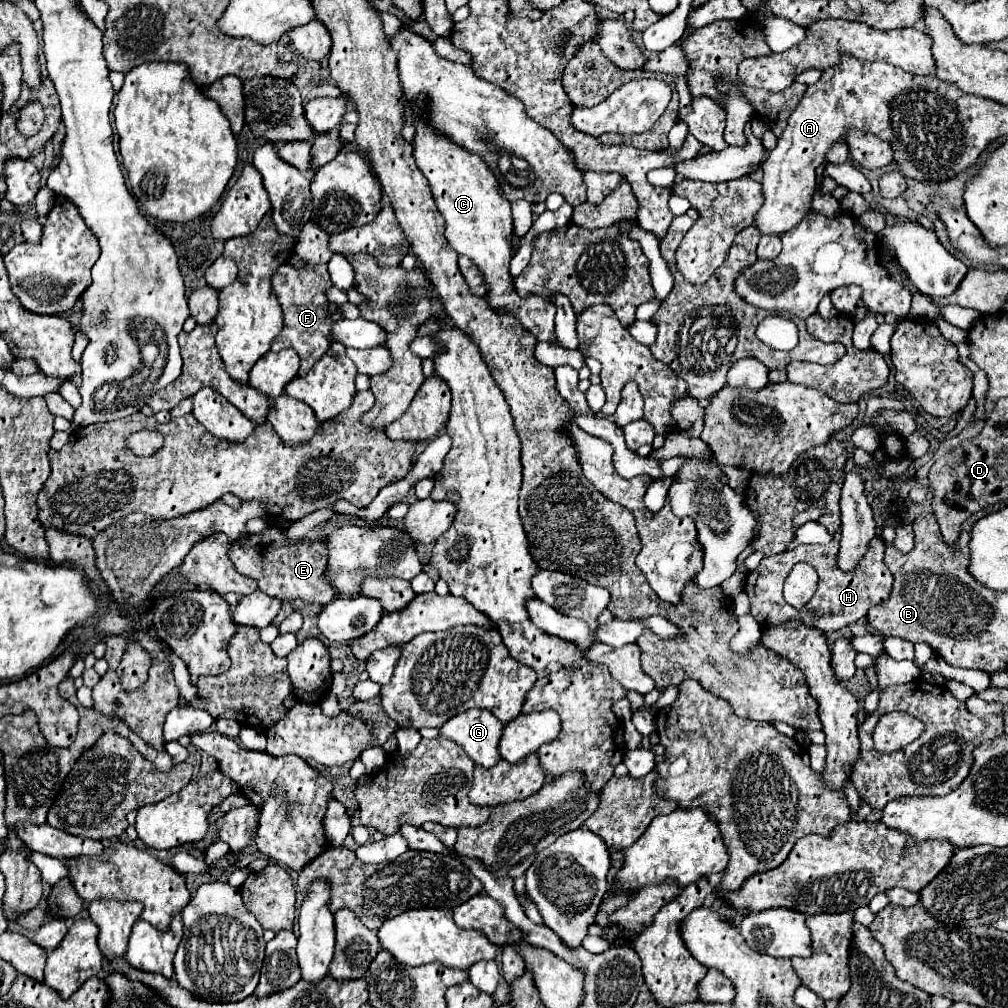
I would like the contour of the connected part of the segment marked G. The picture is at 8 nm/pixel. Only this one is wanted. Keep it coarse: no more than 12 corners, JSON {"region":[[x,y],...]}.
{"region":[[465,710],[441,736],[483,768],[501,760],[503,724],[489,710]]}

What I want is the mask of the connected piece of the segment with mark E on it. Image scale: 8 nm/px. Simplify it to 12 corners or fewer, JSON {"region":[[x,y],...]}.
{"region":[[281,526],[247,534],[229,560],[259,590],[323,606],[323,540],[289,540]]}

